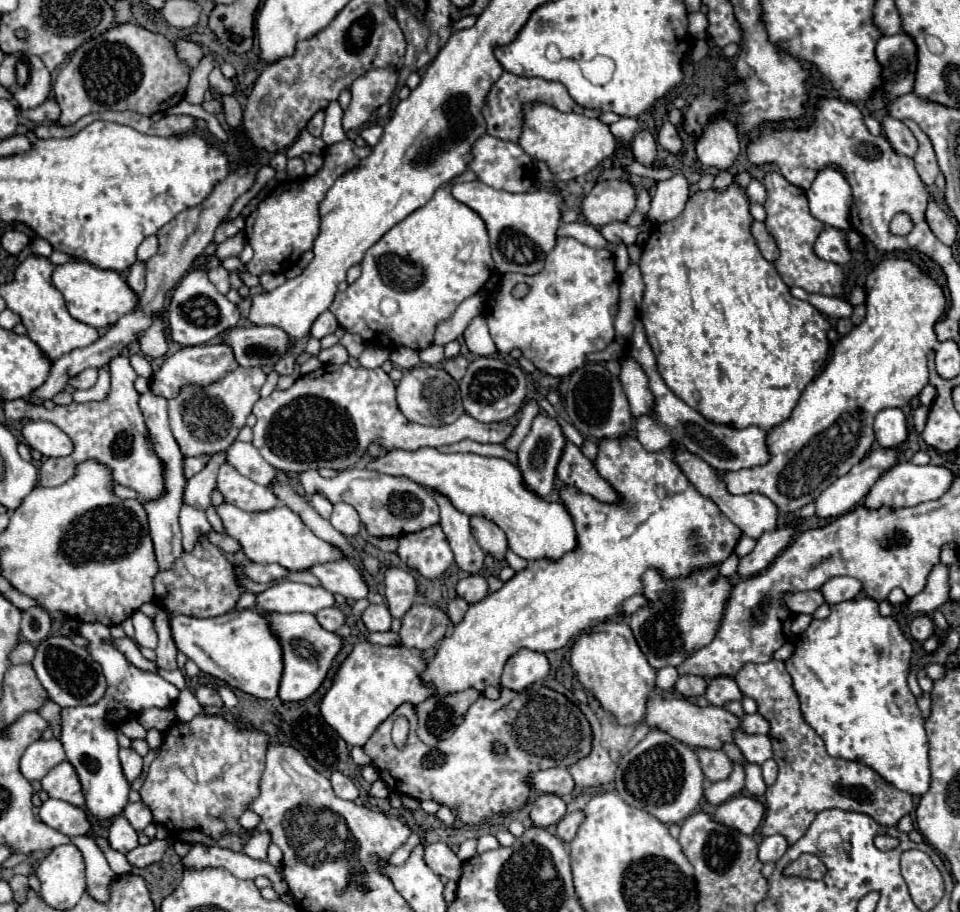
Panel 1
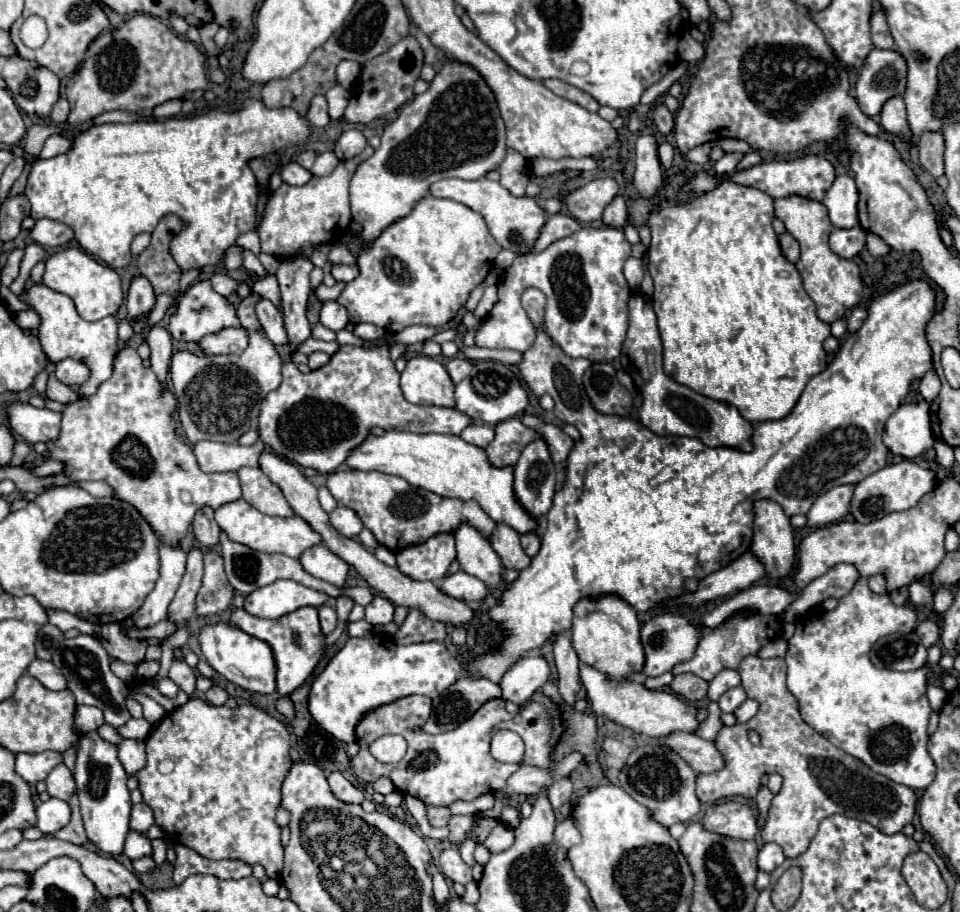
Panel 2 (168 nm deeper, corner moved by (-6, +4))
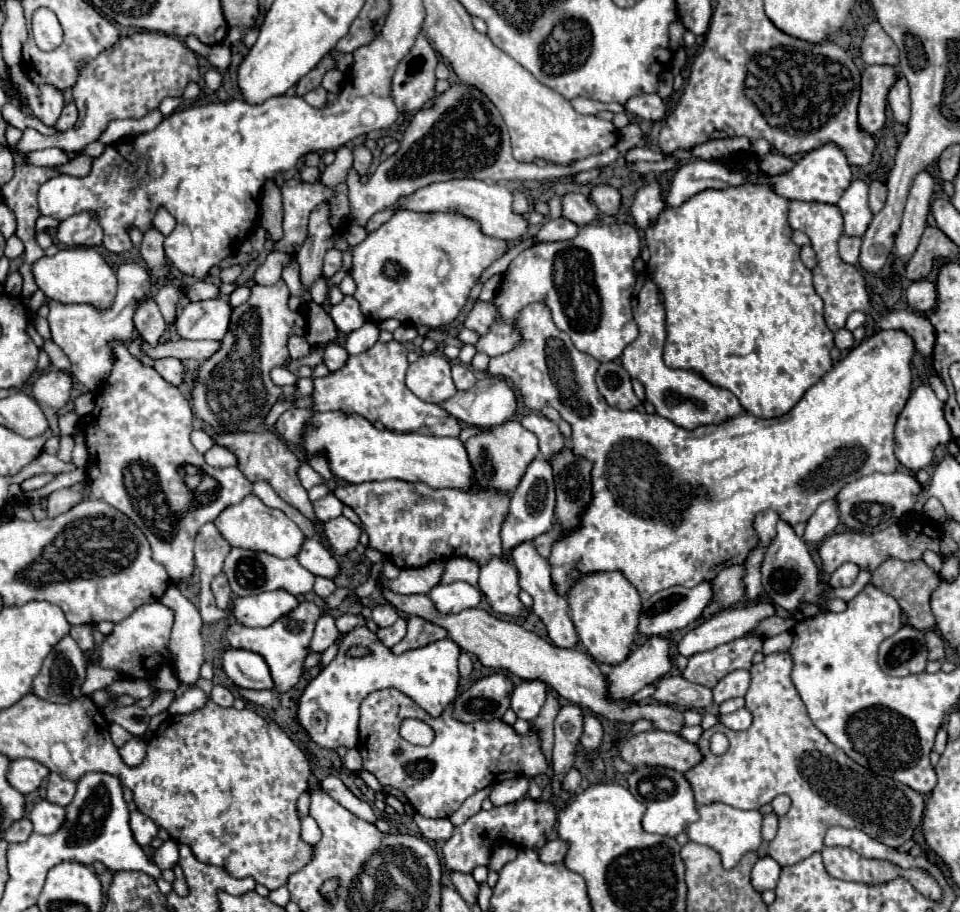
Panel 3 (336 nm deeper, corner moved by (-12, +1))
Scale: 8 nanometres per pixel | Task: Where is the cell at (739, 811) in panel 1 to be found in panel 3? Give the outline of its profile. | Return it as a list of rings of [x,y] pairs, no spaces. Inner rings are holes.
[[[715,802],[709,806],[699,806],[699,820],[687,828],[687,834],[689,834],[689,840],[717,850],[721,854],[723,866],[729,868],[729,866],[735,866],[745,852],[759,848],[761,818],[763,818],[763,814],[759,810],[737,810],[733,806]]]

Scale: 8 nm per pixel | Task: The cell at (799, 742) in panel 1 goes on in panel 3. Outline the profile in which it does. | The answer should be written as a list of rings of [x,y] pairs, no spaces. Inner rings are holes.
[[[771,654],[765,656],[763,662],[751,666],[751,686],[745,694],[745,706],[753,714],[753,724],[749,730],[735,732],[727,729],[722,724],[717,724],[703,732],[699,740],[699,748],[703,752],[703,762],[693,766],[689,774],[685,774],[691,780],[693,792],[697,802],[711,804],[711,802],[723,802],[727,806],[743,810],[760,810],[765,804],[771,803],[777,794],[787,794],[791,798],[791,808],[779,820],[779,832],[769,842],[769,856],[775,858],[781,866],[793,866],[805,858],[809,858],[813,852],[819,852],[823,848],[823,836],[825,830],[831,826],[843,826],[843,828],[861,828],[871,838],[877,838],[879,842],[885,842],[887,846],[899,848],[903,842],[907,842],[915,828],[921,824],[925,802],[919,792],[911,790],[909,786],[877,776],[867,768],[861,768],[855,764],[843,750],[839,750],[835,744],[821,734],[807,716],[805,704],[801,702],[795,686],[791,684],[791,668],[793,662],[789,654]],[[716,732],[723,732],[729,738],[729,750],[723,756],[715,756],[709,750],[709,740]]]

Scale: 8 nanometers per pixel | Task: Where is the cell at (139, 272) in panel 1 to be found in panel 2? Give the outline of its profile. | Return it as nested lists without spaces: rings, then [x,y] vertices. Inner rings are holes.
[[[135,277],[127,295],[129,319],[147,319],[155,305],[155,291],[145,277]]]

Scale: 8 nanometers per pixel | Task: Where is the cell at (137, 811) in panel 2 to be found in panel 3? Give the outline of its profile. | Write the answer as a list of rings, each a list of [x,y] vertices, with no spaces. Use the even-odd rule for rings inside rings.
[[[139,810],[131,812],[131,822],[129,824],[131,824],[131,830],[133,830],[133,836],[135,836],[137,844],[141,844],[141,846],[149,844],[159,832],[159,826],[151,818],[141,814]]]

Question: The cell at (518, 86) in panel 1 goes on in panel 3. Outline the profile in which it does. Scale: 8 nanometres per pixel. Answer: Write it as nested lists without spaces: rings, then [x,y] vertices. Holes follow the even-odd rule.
[[[577,96],[571,100],[571,106],[579,112],[579,114],[597,114],[603,110],[611,110],[611,112],[623,112],[625,108],[621,104],[603,104],[599,100],[593,98],[585,98],[585,96]]]

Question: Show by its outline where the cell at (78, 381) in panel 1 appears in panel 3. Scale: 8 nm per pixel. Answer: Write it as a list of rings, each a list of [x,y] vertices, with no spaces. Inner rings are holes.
[[[53,368],[43,372],[33,382],[33,398],[39,402],[45,416],[49,418],[53,436],[61,436],[57,420],[53,420],[53,412],[57,412],[61,406],[69,402],[71,386],[73,386],[73,376],[61,370],[53,370]]]

